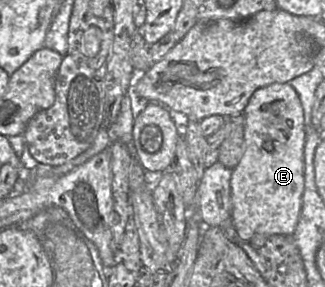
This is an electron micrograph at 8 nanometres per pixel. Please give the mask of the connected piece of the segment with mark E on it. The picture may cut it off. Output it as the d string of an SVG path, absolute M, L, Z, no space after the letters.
M289 83L257 89L242 114L245 118L244 153L231 173L232 222L238 236L248 243L255 235L292 237L299 220L305 188L304 147L306 125L300 99Z

